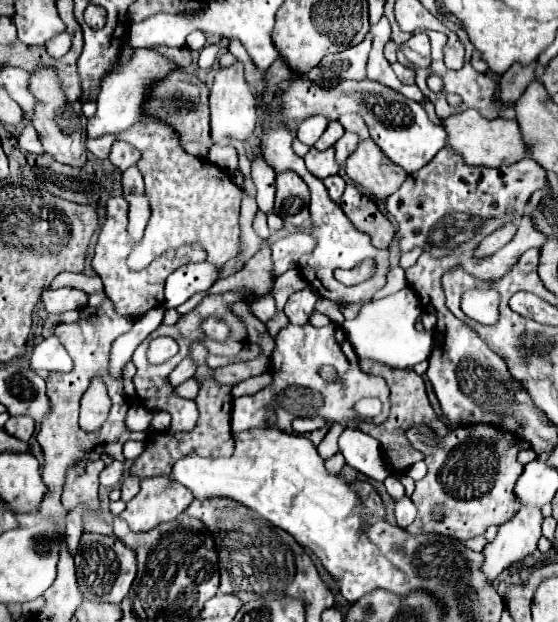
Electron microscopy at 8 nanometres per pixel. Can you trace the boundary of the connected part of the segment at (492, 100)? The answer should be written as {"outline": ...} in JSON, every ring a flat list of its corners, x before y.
{"outline":[[466,46,466,62,462,70,448,70,440,74,444,80,444,92,452,92,462,96,464,108,476,108,484,118,498,118,498,84,490,74,480,74,472,68,470,56,474,46]]}

